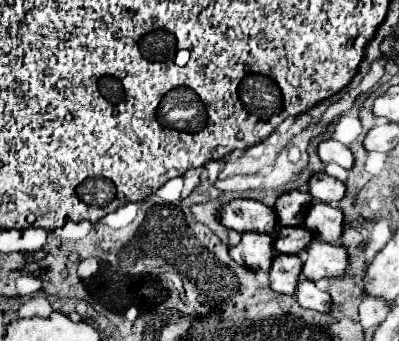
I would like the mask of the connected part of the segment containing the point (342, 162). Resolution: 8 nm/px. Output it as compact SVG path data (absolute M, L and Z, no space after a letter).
M334 139L322 141L316 149L318 149L316 153L318 153L322 163L338 163L344 169L350 169L354 165L354 157L352 157L350 149L346 145L342 145L342 143L334 141Z

